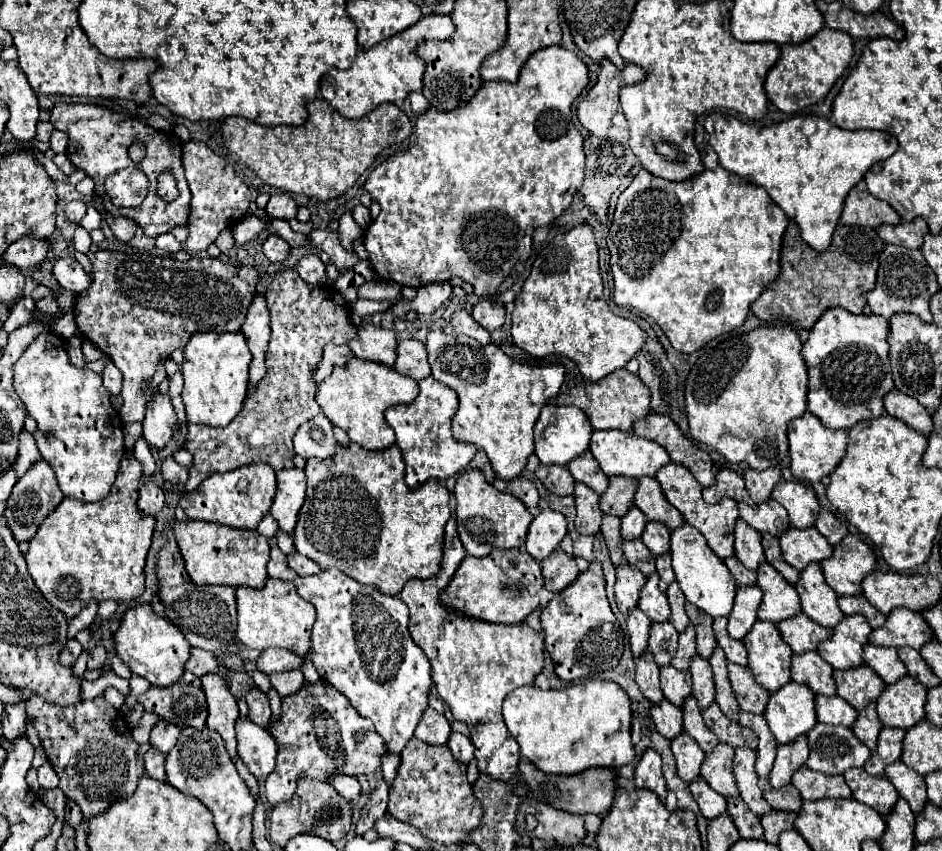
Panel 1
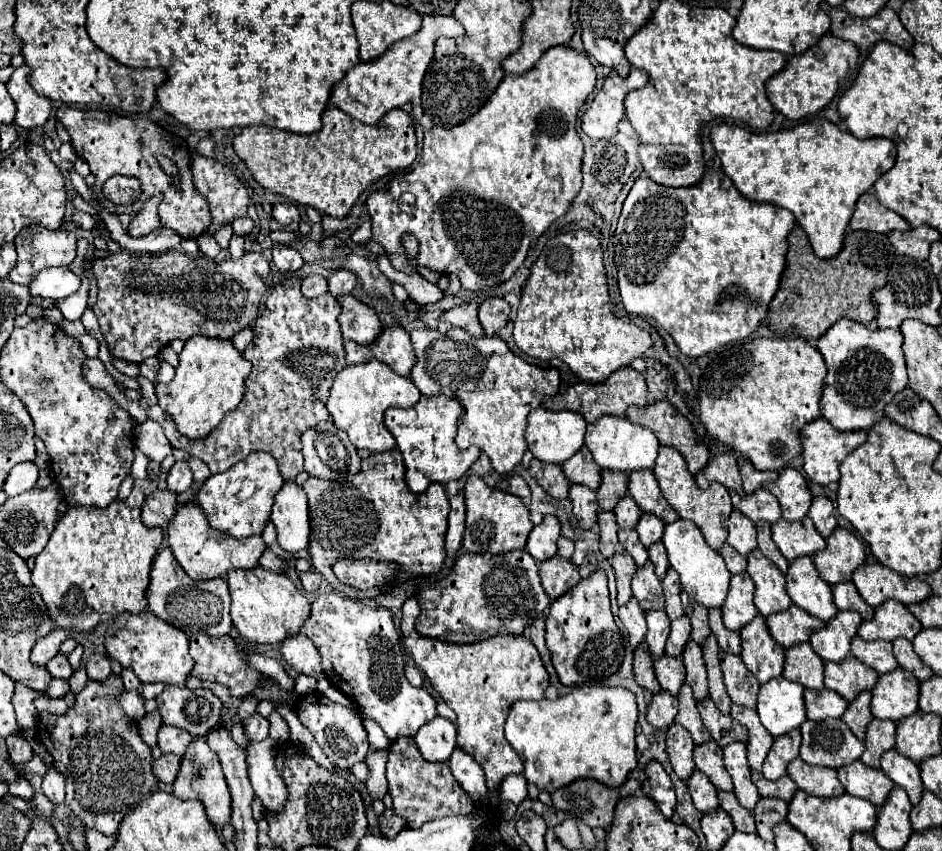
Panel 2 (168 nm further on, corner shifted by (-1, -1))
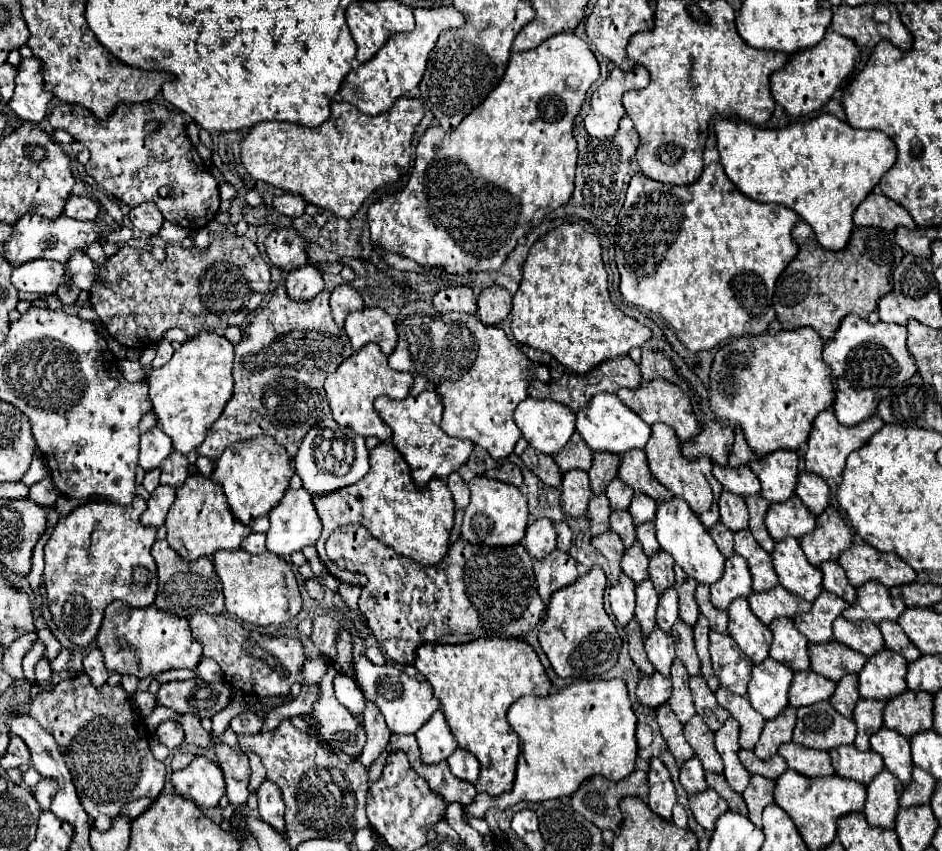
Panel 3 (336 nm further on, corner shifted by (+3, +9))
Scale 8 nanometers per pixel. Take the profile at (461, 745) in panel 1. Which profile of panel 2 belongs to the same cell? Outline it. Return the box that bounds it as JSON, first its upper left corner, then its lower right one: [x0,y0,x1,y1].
[449,747,487,803]

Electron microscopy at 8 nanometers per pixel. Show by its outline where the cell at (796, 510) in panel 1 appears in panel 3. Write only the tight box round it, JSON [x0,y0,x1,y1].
[755,451,797,503]

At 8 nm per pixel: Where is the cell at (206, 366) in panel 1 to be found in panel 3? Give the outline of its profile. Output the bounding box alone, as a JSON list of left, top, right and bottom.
[149,331,233,455]

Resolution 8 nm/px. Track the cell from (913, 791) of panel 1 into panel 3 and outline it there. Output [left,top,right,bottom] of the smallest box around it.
[871,727,913,783]

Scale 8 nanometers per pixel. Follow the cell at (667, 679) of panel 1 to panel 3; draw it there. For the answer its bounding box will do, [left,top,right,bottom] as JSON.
[645,627,675,677]

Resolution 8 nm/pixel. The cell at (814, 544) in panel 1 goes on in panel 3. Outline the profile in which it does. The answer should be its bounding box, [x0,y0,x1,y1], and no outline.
[765,495,815,541]

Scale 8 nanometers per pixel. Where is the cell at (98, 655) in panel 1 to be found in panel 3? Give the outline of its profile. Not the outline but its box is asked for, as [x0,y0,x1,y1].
[83,647,109,687]

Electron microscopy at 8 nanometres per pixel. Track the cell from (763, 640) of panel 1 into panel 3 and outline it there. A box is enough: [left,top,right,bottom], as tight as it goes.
[729,599,773,665]

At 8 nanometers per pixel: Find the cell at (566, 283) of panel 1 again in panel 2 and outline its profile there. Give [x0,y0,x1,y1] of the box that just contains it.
[513,229,653,383]

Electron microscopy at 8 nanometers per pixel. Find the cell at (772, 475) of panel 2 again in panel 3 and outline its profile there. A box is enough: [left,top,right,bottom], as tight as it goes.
[729,429,757,467]

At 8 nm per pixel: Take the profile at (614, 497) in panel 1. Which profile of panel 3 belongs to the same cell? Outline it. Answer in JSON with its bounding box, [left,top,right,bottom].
[589,453,621,495]

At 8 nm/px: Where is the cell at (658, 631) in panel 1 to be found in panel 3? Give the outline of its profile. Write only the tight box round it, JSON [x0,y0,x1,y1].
[635,579,659,637]

